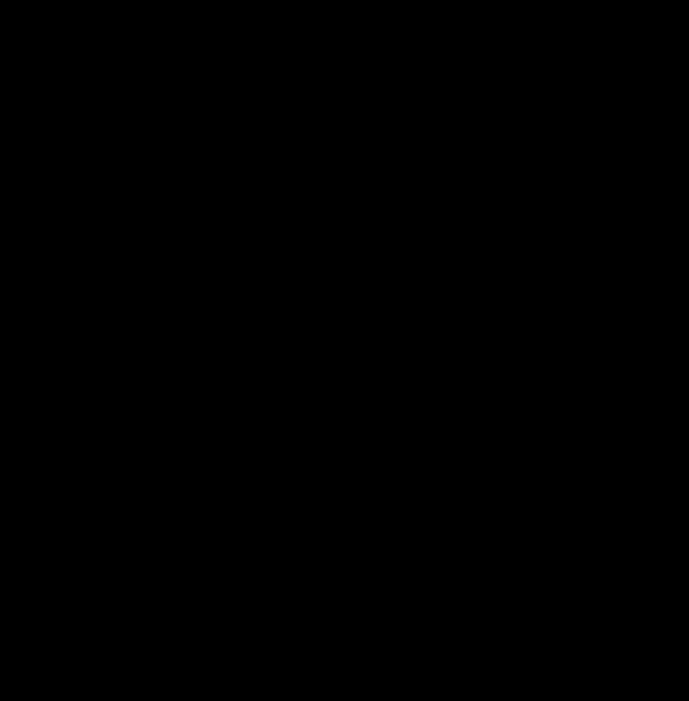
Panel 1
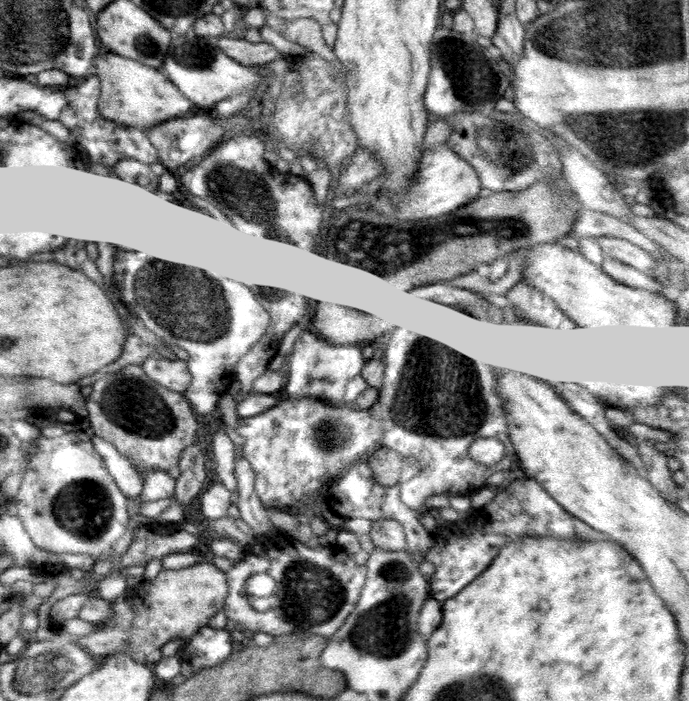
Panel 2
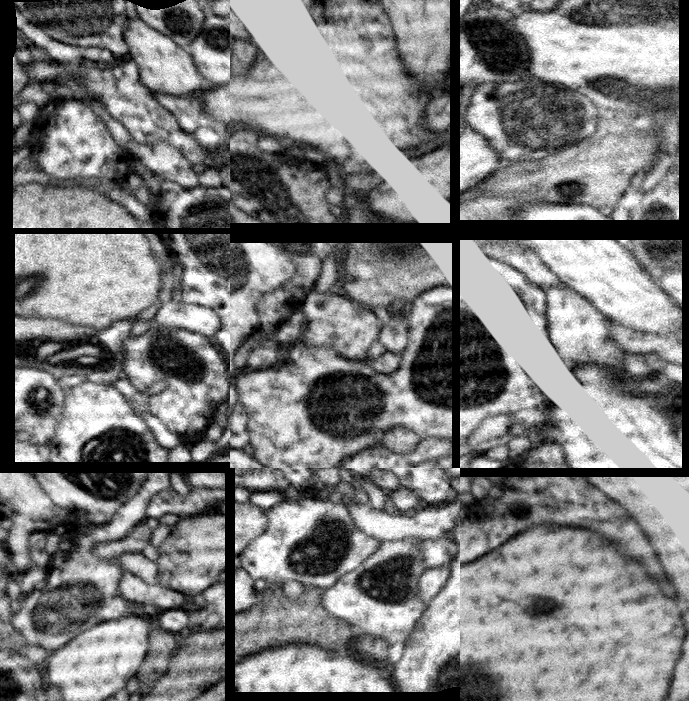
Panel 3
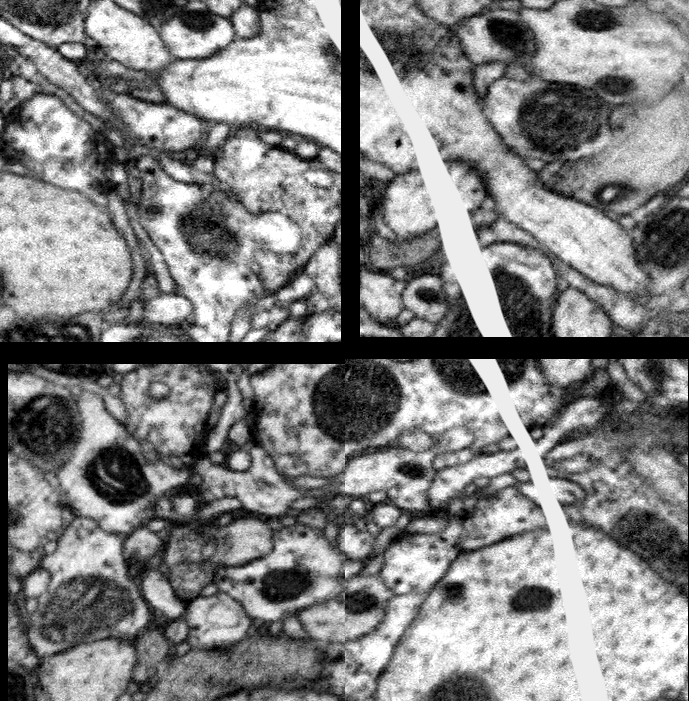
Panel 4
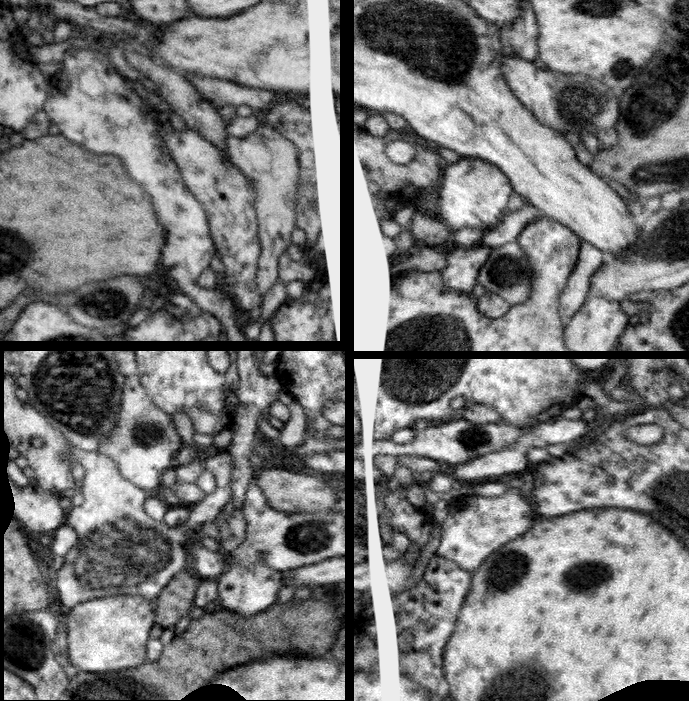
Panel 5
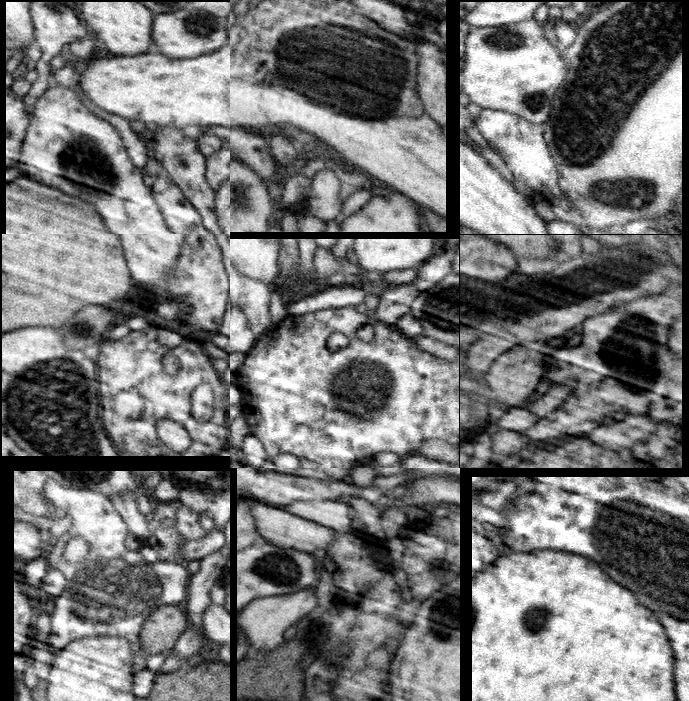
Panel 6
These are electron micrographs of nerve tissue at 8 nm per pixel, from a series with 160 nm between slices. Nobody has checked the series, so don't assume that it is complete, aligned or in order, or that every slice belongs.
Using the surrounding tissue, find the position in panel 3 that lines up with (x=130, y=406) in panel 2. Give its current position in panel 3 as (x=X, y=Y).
(x=167, y=352)

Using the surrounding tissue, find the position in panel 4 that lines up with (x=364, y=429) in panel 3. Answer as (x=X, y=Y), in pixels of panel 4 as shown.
(x=371, y=421)

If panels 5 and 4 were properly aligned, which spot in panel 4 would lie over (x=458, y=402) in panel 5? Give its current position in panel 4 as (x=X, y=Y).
(x=395, y=436)

